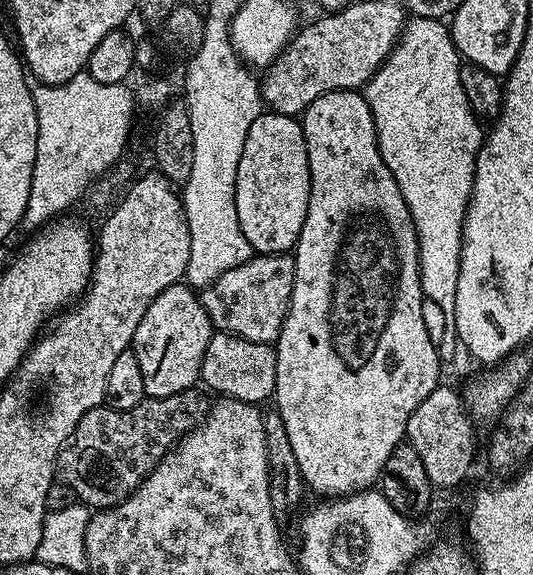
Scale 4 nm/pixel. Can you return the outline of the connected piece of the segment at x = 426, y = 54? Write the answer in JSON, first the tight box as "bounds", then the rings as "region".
{"bounds":[365,16,485,329],"region":[[[417,16],[406,21],[403,34],[395,44],[395,49],[389,54],[389,58],[373,74],[373,78],[365,85],[367,105],[373,114],[375,133],[377,134],[377,146],[385,166],[389,166],[389,174],[397,182],[397,190],[401,190],[401,198],[405,198],[405,206],[409,206],[409,214],[413,218],[413,226],[419,243],[419,273],[421,274],[421,290],[426,300],[433,302],[442,309],[445,314],[445,326],[454,329],[455,307],[457,306],[457,274],[461,270],[461,242],[463,241],[463,219],[467,213],[467,207],[471,201],[473,190],[473,178],[475,177],[475,163],[478,160],[479,151],[483,148],[485,128],[482,128],[480,117],[469,106],[469,98],[465,98],[465,90],[461,86],[461,57],[455,49],[455,43],[451,41],[451,29],[442,19],[434,20]]]}

